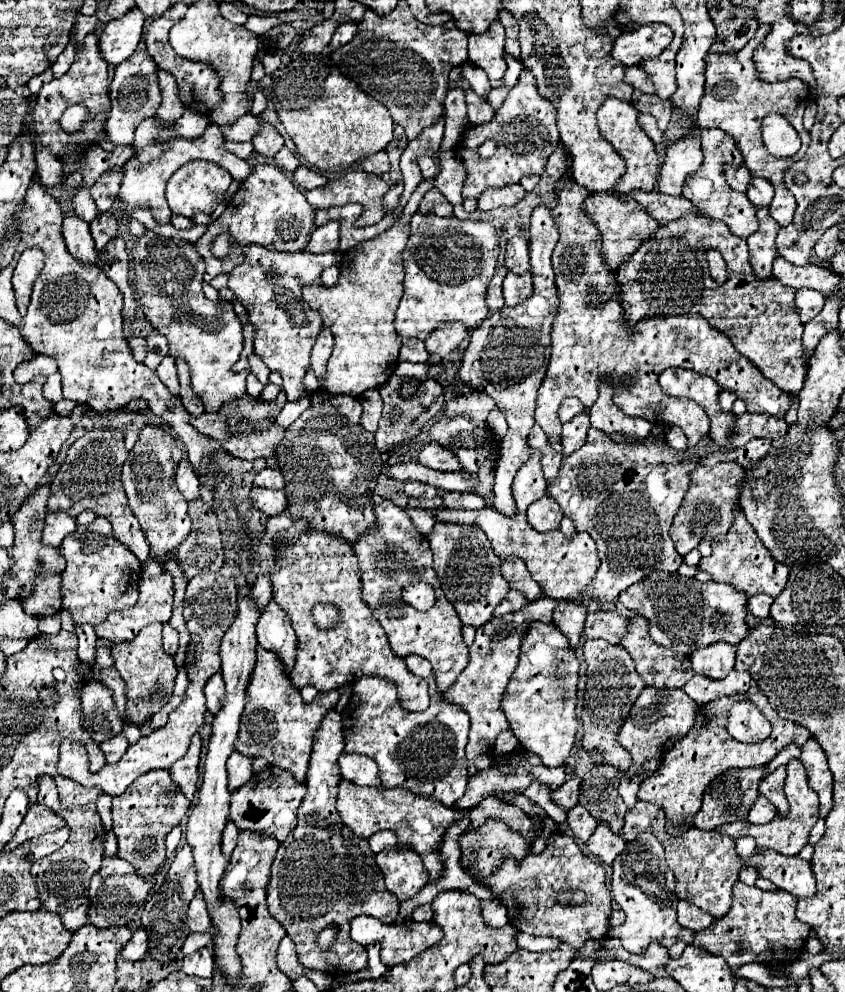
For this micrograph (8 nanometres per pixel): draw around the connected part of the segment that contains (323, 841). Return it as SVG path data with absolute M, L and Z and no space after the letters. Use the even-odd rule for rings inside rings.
M336 710L328 712L320 722L314 736L314 748L308 768L308 792L298 808L298 826L280 844L276 860L272 864L272 876L268 884L268 908L270 914L286 928L288 936L296 944L298 960L306 968L322 970L330 976L344 976L366 968L366 948L354 944L350 938L350 922L360 914L374 916L382 922L394 922L400 910L400 902L384 888L384 876L376 866L374 854L368 848L368 840L354 836L336 812L336 792L342 780L336 758L344 752L342 722ZM336 926L338 936L332 948L322 950L316 944L320 930Z

